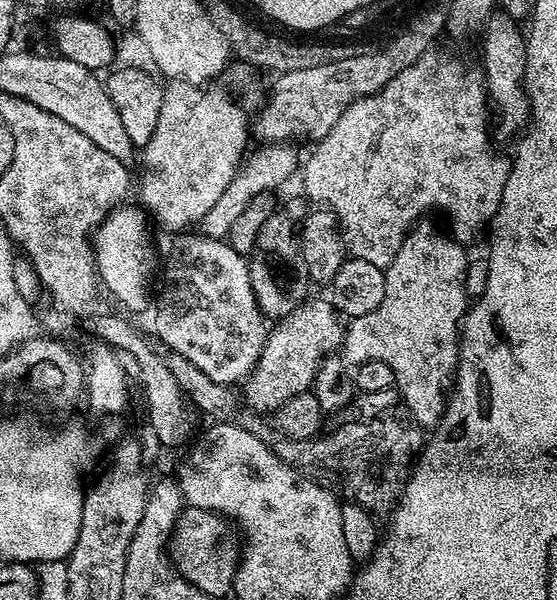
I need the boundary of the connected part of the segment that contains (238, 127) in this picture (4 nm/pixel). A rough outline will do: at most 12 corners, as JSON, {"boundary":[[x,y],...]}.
{"boundary":[[255,72],[165,87],[139,203],[199,225],[250,140]]}

